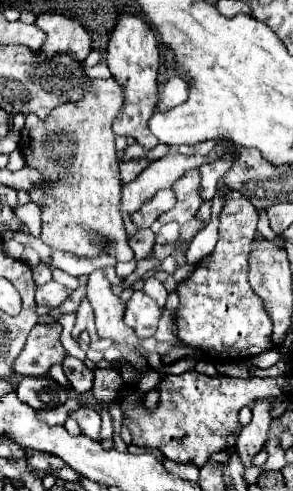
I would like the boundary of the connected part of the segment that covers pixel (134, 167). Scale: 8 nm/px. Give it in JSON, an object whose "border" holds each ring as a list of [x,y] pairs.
{"border":[[[130,159],[130,161],[124,161],[120,163],[120,175],[122,175],[122,181],[124,183],[130,183],[132,179],[138,177],[140,171],[144,171],[144,167],[148,167],[148,159]]]}

